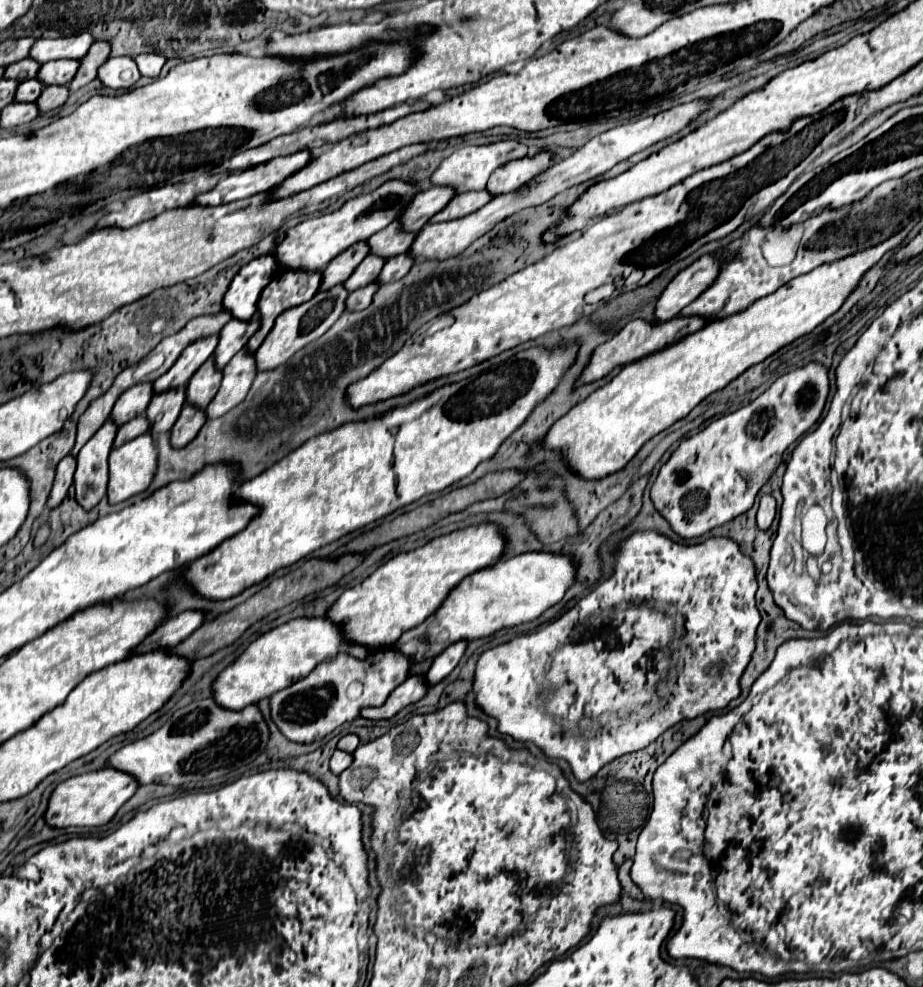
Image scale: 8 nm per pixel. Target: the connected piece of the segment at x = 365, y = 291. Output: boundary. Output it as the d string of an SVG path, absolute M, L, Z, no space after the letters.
M372 281L372 283L368 283L368 285L364 285L364 287L356 289L356 291L352 291L350 297L348 297L348 307L346 309L348 311L362 311L362 309L366 309L372 303L372 297L378 291L378 287L380 287L380 283Z

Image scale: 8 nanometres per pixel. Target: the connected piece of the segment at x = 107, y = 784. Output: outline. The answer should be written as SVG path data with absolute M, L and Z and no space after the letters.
M98 769L84 775L76 775L60 783L48 801L48 809L44 813L44 821L54 829L66 829L66 827L102 827L106 825L114 813L134 795L138 789L138 783L116 769Z

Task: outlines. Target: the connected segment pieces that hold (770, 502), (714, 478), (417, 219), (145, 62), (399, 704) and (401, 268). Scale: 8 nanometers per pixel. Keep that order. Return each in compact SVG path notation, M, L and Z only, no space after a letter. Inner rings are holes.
M762 495L760 499L760 509L758 509L758 527L766 531L776 515L776 501L772 495Z
M808 363L806 367L794 369L784 377L776 379L758 399L750 405L712 421L700 433L684 439L670 459L660 467L656 481L650 489L650 499L656 511L670 523L670 527L684 539L694 539L710 529L732 521L752 507L756 493L770 479L782 461L782 453L800 439L822 415L828 397L828 371L820 363Z
M432 185L430 189L416 195L416 199L408 205L408 211L404 211L404 215L400 215L398 221L404 223L408 231L418 231L432 219L432 215L440 213L454 195L456 195L454 187Z
M138 55L136 65L144 77L158 77L166 59L162 55Z
M422 675L408 677L402 685L398 685L388 695L384 705L380 705L380 707L366 707L364 711L360 711L360 717L364 717L364 719L390 719L400 709L404 709L406 705L420 701L426 691L428 691L428 685L424 683Z
M406 251L406 253L400 253L400 255L396 255L396 257L390 257L388 261L386 261L386 265L384 265L384 269L380 271L380 283L388 283L388 281L392 281L392 279L402 279L408 271L410 271L410 267L414 265L414 259L412 259L412 255L410 255L410 251Z

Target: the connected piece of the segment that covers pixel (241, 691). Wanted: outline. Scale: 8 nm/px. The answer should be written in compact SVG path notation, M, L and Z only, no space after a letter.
M308 617L308 619L288 621L260 635L240 653L240 657L234 663L230 663L224 671L218 673L218 677L212 681L214 701L220 707L226 707L230 711L240 711L300 681L316 667L316 663L336 653L348 653L356 659L364 659L368 655L368 649L364 645L346 643L340 627L336 627L326 617Z

